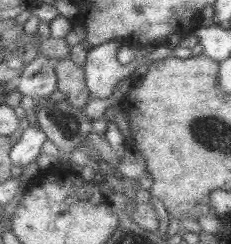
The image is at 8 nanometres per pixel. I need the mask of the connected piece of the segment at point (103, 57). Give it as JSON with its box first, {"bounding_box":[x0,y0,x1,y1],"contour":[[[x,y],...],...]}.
{"bounding_box":[82,39,172,99],"contour":[[[110,39],[106,43],[91,46],[86,51],[82,69],[91,98],[106,99],[110,97],[116,82],[133,77],[132,71],[138,65],[172,56],[171,49],[164,45],[157,45],[146,56],[134,58],[126,64],[119,64],[115,56],[118,47],[117,40]]]}

